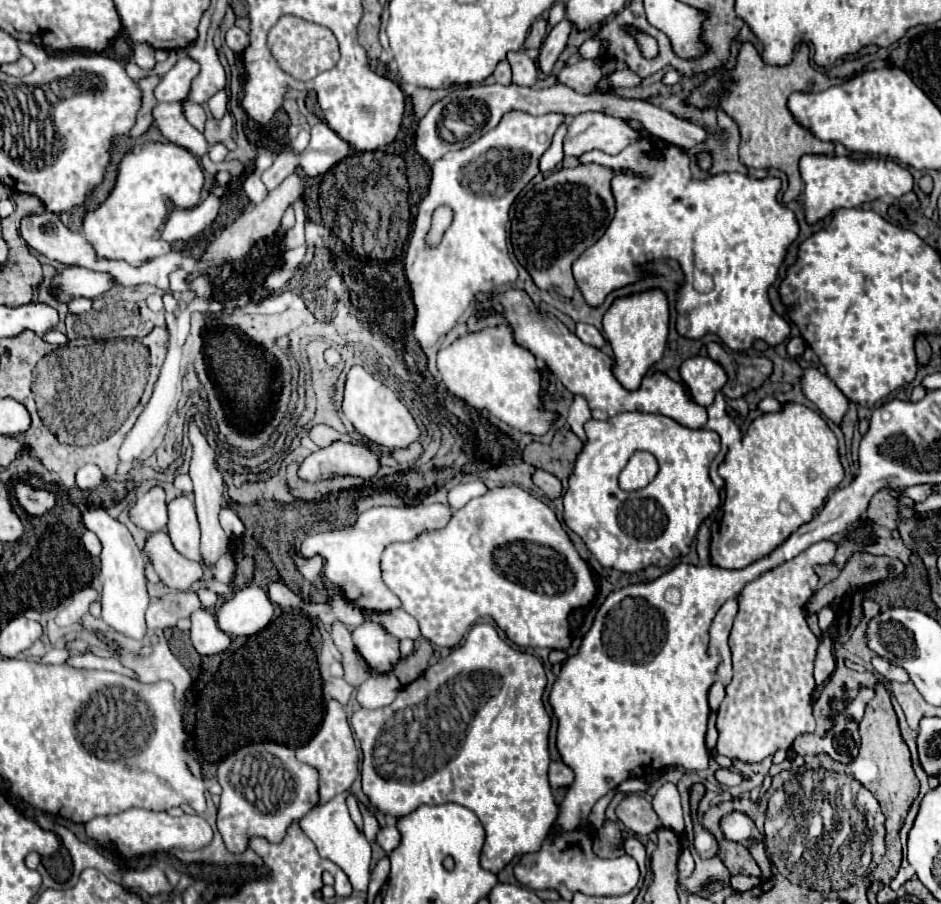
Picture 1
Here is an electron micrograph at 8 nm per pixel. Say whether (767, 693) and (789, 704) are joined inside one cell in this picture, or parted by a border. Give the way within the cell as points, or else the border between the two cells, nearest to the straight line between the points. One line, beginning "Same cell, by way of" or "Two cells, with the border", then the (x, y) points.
Same cell, by way of (778, 701)

